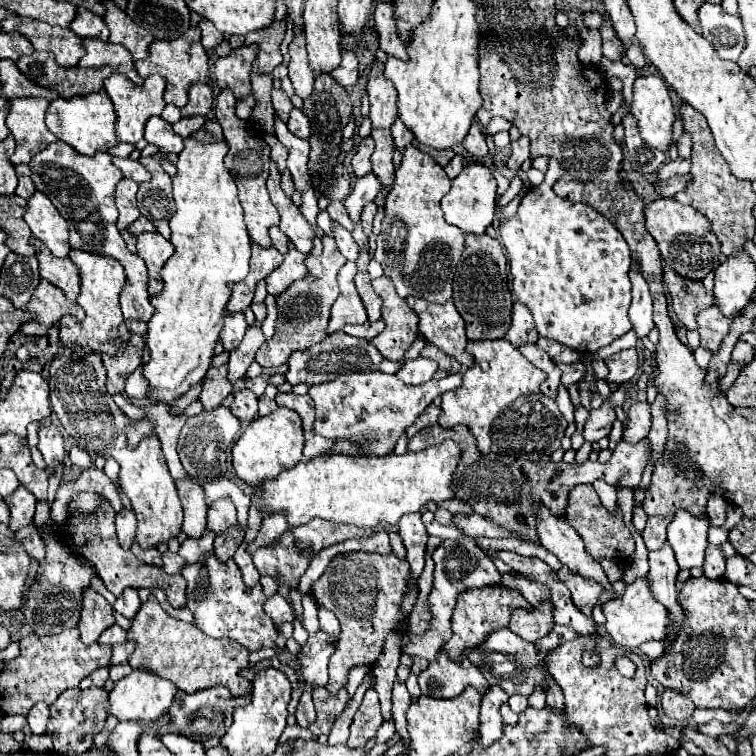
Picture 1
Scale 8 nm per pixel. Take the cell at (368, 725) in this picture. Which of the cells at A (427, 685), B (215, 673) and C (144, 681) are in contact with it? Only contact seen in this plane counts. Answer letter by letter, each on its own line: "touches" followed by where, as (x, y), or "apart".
A: apart
B: apart
C: apart

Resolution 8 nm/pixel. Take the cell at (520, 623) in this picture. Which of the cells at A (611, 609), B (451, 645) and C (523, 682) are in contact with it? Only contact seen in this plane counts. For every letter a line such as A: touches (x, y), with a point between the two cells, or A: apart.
A: apart
B: touches (512, 611)
C: touches (519, 636)

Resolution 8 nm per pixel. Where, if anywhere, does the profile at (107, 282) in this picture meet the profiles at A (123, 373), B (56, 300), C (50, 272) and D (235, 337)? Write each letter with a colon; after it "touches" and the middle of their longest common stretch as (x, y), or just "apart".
A: touches (120, 350)
B: touches (73, 315)
C: touches (79, 274)
D: apart

